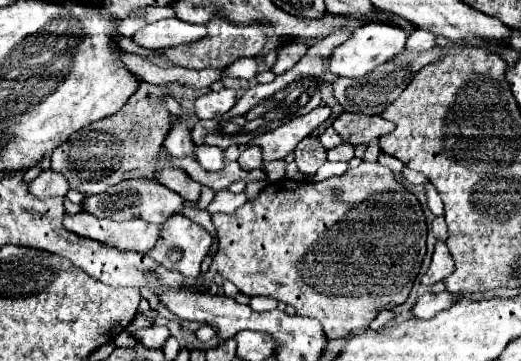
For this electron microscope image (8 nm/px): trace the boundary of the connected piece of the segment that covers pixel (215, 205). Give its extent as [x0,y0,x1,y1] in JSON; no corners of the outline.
[208,191,246,215]

